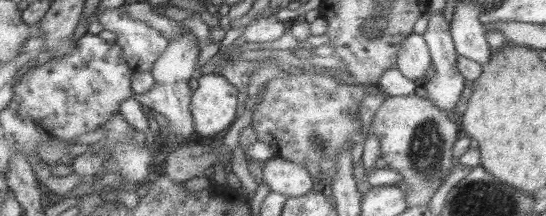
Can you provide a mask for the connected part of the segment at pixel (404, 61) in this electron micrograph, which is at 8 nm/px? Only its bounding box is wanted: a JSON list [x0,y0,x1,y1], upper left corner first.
[398,33,432,81]

